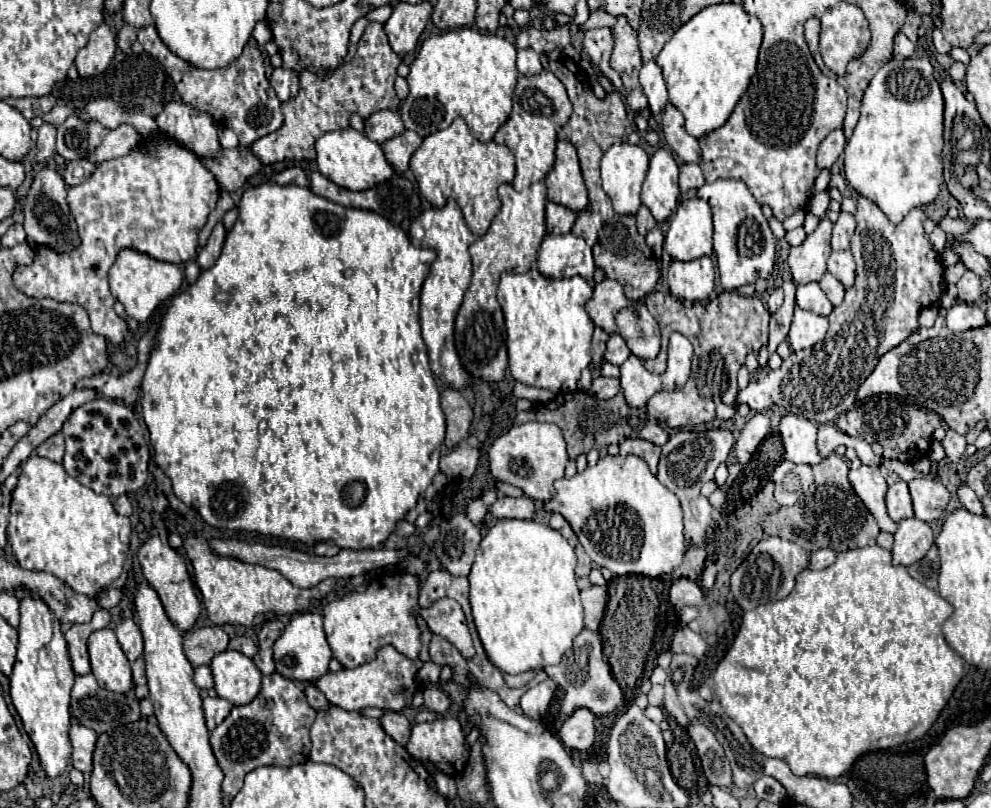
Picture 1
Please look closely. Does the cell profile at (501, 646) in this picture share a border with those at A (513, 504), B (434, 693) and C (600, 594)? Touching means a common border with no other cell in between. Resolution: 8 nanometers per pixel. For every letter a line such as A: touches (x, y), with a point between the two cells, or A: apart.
A: touches (515, 518)
B: apart
C: touches (582, 608)

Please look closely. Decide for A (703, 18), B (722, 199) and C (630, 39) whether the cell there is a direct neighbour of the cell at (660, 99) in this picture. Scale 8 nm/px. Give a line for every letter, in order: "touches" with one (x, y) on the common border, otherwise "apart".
A: touches (664, 80)
B: apart
C: touches (642, 88)

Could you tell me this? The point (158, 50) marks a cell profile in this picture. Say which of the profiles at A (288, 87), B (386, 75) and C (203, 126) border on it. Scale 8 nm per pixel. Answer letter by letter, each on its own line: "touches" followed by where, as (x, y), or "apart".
A: touches (272, 88)
B: touches (270, 132)
C: touches (200, 110)

